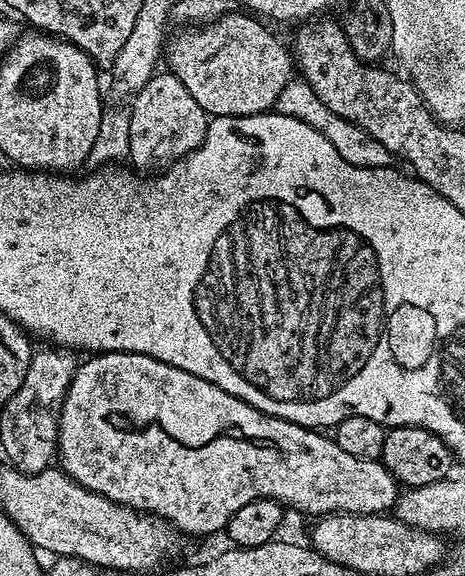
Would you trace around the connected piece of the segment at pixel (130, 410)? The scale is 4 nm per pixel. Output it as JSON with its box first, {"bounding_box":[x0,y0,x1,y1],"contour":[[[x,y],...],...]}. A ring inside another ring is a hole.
{"bounding_box":[57,353,400,534],"contour":[[[99,353],[87,356],[85,360],[79,364],[78,370],[74,373],[58,420],[57,456],[60,458],[62,472],[67,473],[76,483],[80,483],[80,487],[88,487],[88,491],[96,491],[96,495],[104,495],[124,507],[139,509],[142,513],[148,513],[152,517],[167,521],[168,524],[174,526],[179,534],[221,534],[225,530],[226,524],[232,519],[232,515],[236,515],[236,511],[240,511],[240,507],[244,507],[256,499],[272,499],[280,502],[284,507],[290,508],[291,505],[292,508],[299,509],[302,513],[314,513],[313,515],[328,513],[385,514],[398,504],[400,496],[398,480],[382,466],[381,460],[369,461],[347,455],[335,443],[333,436],[326,434],[325,437],[322,434],[325,432],[319,431],[317,428],[297,425],[291,421],[273,417],[271,413],[262,413],[258,409],[253,409],[247,401],[228,395],[220,387],[216,387],[188,371],[180,371],[180,367],[160,363],[143,353]]]}

